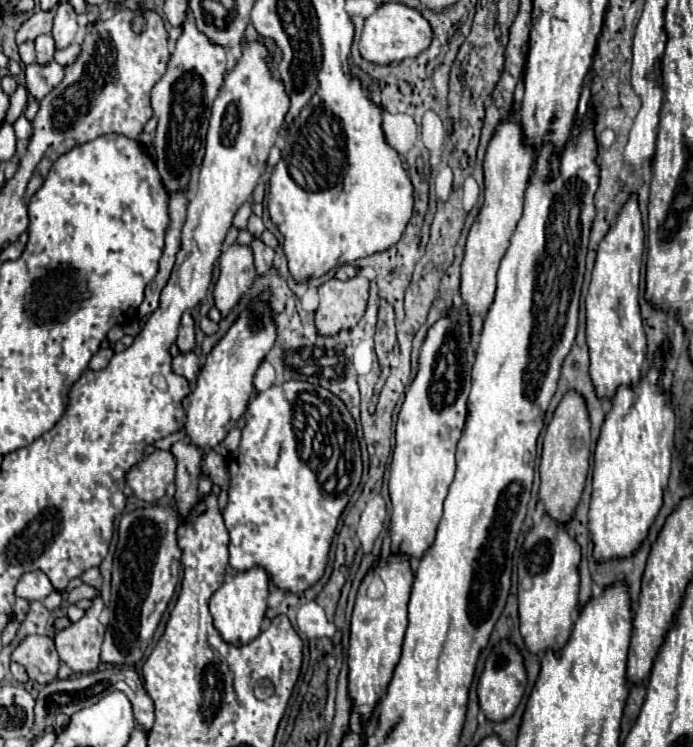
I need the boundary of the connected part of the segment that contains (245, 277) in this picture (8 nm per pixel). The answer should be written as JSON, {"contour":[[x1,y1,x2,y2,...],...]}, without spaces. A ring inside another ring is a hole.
{"contour":[[235,243,221,253,217,263,219,263,219,279,215,283,213,297,217,309,225,317,253,283,255,277,253,251,249,245]]}

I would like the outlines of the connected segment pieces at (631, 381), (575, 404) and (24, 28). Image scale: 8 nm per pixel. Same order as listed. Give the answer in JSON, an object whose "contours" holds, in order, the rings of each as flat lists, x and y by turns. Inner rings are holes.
{"contours":[[[637,193,629,195,627,203,617,215,615,225,607,231,603,241,597,249,597,261,593,267,593,277,587,293,587,345,591,355,591,379,599,397,613,397,619,385,635,385,641,377,641,369,645,367,645,353,647,353,647,339,643,331,641,311,639,311,639,271,641,271,641,257,645,247,645,231,639,211]],[[567,391,553,413,553,419,547,425,539,467,541,471,539,499,543,501,545,511,559,523,567,523,571,519,571,513,581,499,581,491,585,487,585,477,589,471,589,445,591,431,589,431,589,411,585,411,585,399,581,399,577,391]],[[53,7,53,11,37,11,33,13,17,31,17,45,21,45,27,39,35,39,41,33,51,33,51,25,53,25,53,17,55,17,57,7]]]}

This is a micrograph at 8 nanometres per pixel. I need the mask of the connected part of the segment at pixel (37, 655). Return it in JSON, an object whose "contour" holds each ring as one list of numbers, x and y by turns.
{"contour":[[27,635,11,653,11,661,23,665,27,675,41,685,51,683,57,677,59,655,49,637]]}

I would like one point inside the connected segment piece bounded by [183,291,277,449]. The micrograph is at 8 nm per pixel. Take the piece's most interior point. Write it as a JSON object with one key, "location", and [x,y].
{"location":[225,384]}

